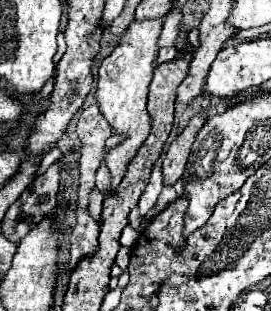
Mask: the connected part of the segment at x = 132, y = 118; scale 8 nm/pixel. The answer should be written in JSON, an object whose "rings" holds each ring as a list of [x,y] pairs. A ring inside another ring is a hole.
{"rings":[[[134,20],[126,32],[120,36],[120,44],[114,48],[114,52],[102,60],[100,74],[98,74],[98,106],[104,118],[108,120],[110,128],[116,134],[126,132],[126,140],[112,148],[106,156],[106,164],[112,172],[112,186],[116,188],[126,172],[126,166],[130,164],[130,158],[134,158],[134,150],[146,142],[150,136],[150,114],[146,110],[146,98],[148,98],[148,86],[152,80],[154,66],[152,62],[158,56],[158,36],[162,32],[164,20]]]}

